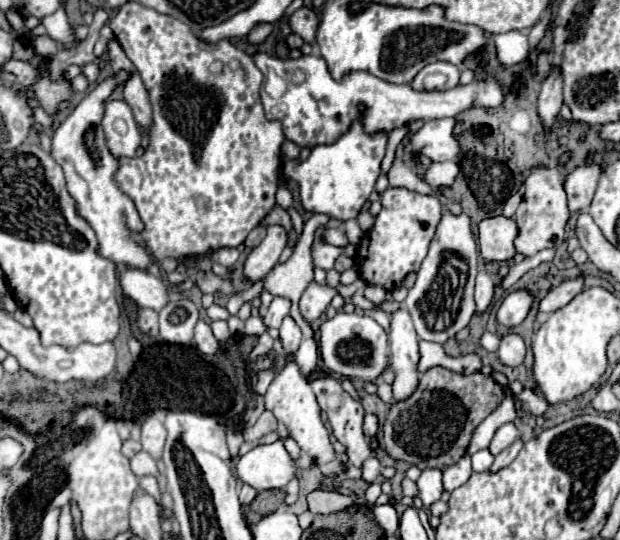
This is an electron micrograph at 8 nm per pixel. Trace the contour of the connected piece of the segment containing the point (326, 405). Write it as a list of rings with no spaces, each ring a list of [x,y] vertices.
[[[318,376],[312,380],[312,390],[316,394],[316,400],[320,404],[320,408],[328,414],[328,422],[332,426],[332,432],[336,436],[336,440],[340,444],[344,444],[346,448],[346,456],[348,456],[348,464],[362,468],[364,460],[370,458],[370,446],[368,440],[362,432],[362,422],[364,422],[364,408],[360,402],[356,402],[340,384],[340,380],[336,380],[334,376]]]

